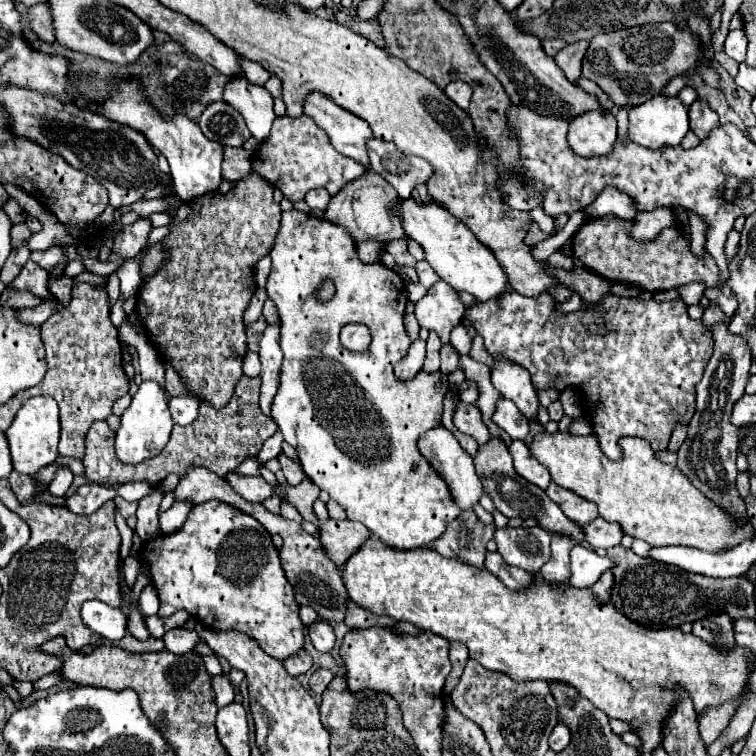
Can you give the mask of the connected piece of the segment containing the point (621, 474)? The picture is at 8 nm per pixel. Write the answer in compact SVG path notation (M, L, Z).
M542 431L532 439L530 453L548 467L556 485L594 501L600 517L618 521L624 533L634 535L652 547L686 545L720 553L754 537L750 523L736 525L726 513L720 513L720 509L716 509L716 505L712 505L712 501L708 501L676 465L662 463L648 441L640 437L620 437L618 447L622 449L622 457L612 461L600 453L598 437L594 433L582 437L568 431Z

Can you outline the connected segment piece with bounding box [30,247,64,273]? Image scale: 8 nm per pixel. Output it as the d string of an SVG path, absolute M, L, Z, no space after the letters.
M50 247L46 251L32 251L32 255L30 255L30 259L36 261L48 273L54 271L54 267L60 263L62 257L64 257L64 253L60 249L56 249L56 247Z

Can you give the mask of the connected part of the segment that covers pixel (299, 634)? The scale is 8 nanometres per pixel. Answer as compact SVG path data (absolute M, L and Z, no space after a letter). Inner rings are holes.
M220 501L196 505L190 511L188 521L178 531L160 533L160 537L152 537L142 543L140 565L150 575L150 581L158 591L158 617L170 617L182 609L198 619L206 629L240 631L252 637L270 657L278 661L286 661L304 647L304 625L298 617L298 603L294 599L292 585L284 575L280 553L274 547L270 533L254 517L242 513L240 509Z

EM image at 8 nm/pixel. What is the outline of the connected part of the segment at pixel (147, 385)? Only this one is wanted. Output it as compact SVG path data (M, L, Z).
M142 381L138 393L132 397L130 407L120 417L120 429L116 431L116 457L126 465L138 465L146 459L156 457L168 443L172 431L172 419L168 413L166 393L150 381Z

